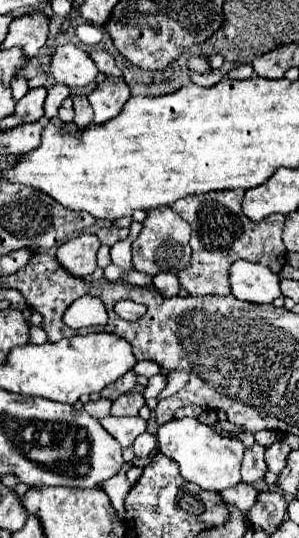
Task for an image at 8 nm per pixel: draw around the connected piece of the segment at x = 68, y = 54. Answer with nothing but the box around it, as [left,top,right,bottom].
[51,43,97,89]

